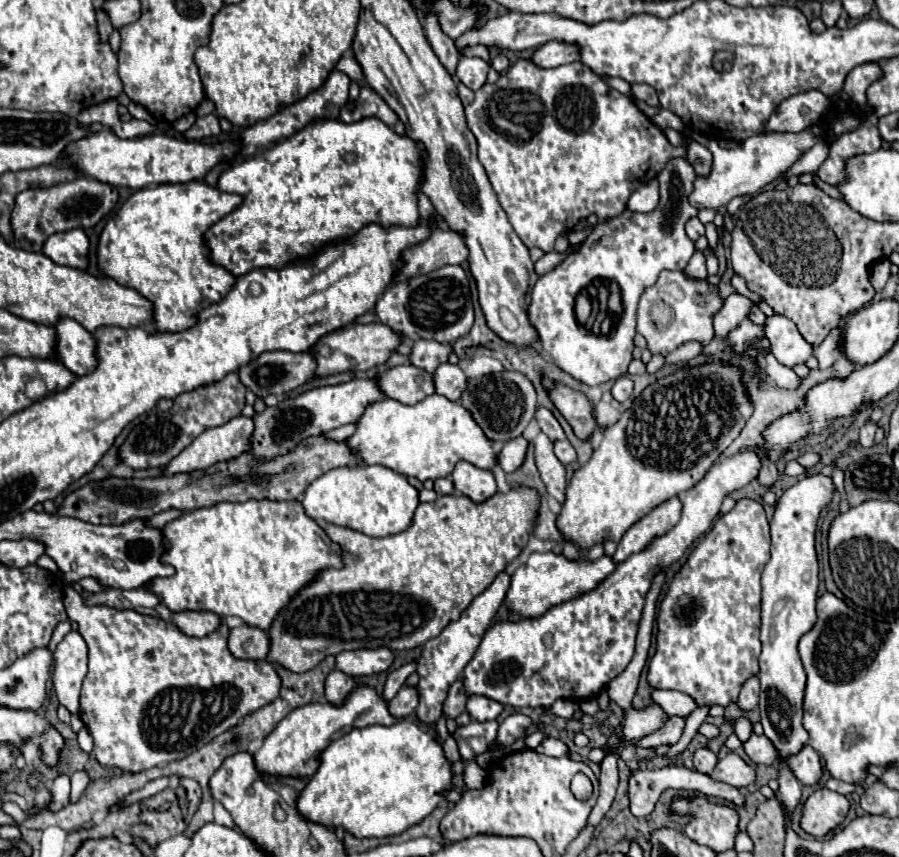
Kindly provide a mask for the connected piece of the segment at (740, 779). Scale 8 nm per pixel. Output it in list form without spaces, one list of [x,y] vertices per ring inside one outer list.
[[[731,751],[731,753],[727,753],[727,757],[719,759],[711,777],[741,789],[741,787],[749,787],[751,783],[755,783],[757,773],[755,773],[755,765],[747,763],[745,759],[741,759],[737,753]]]

